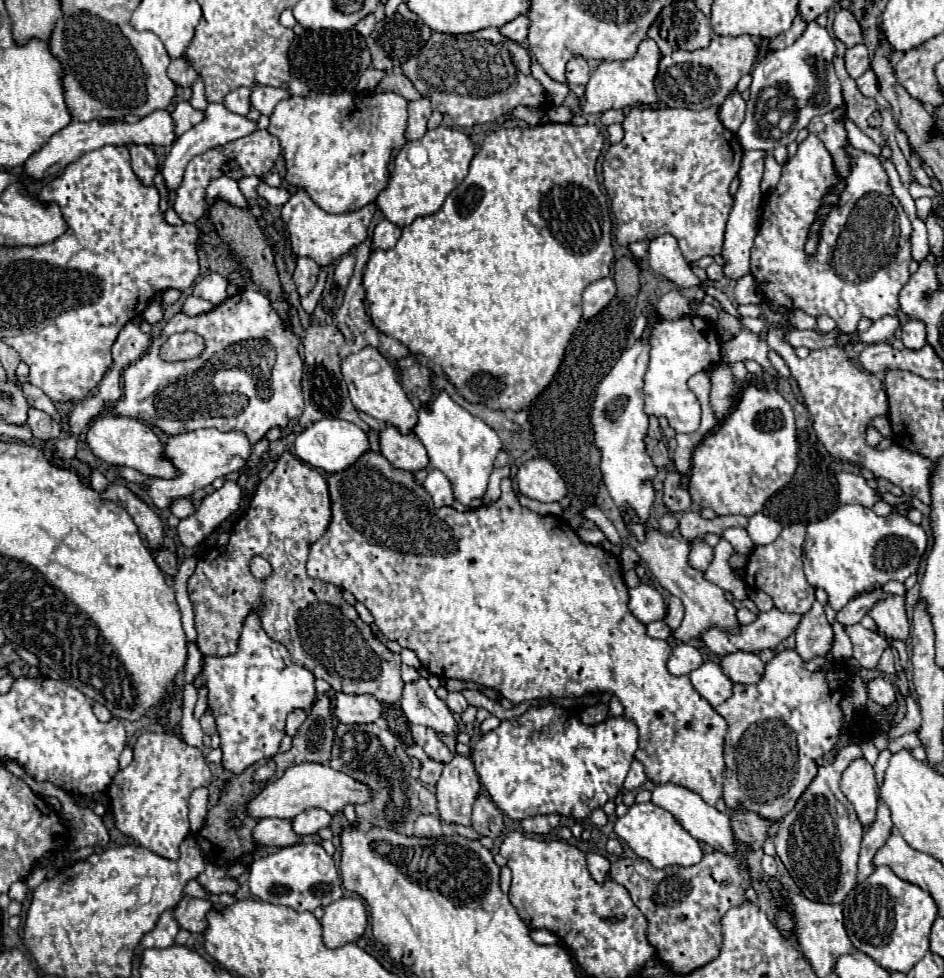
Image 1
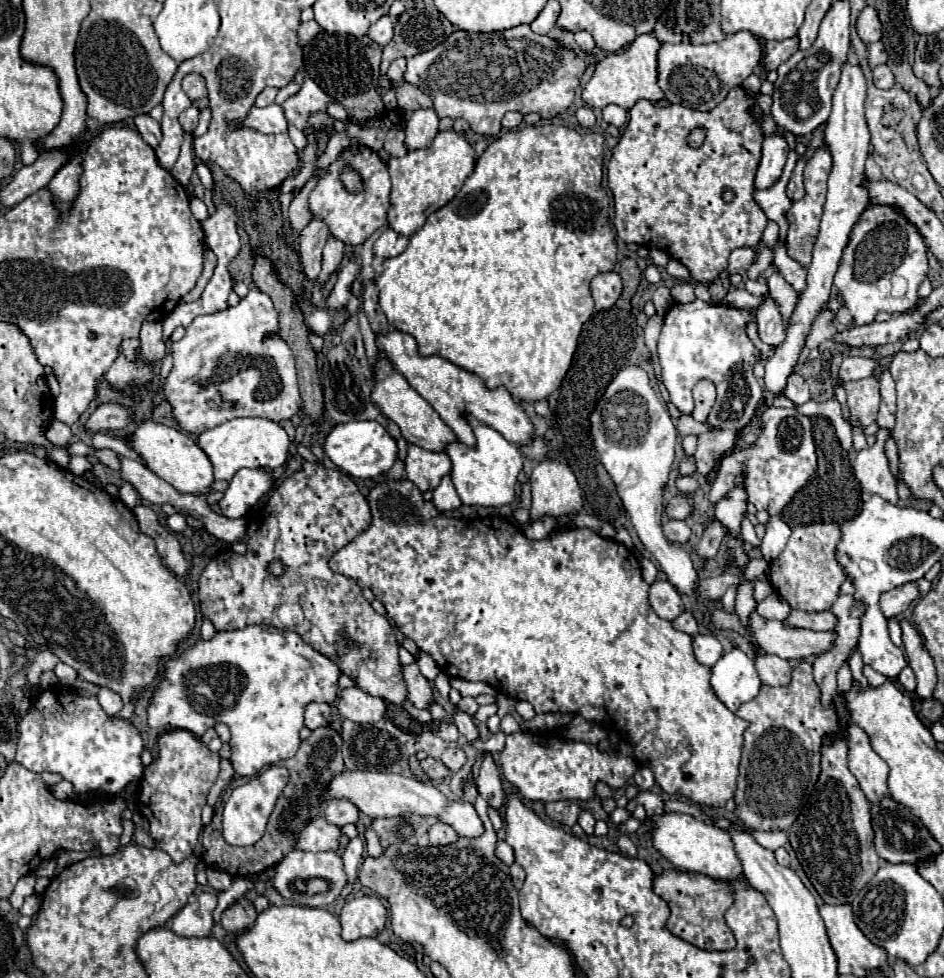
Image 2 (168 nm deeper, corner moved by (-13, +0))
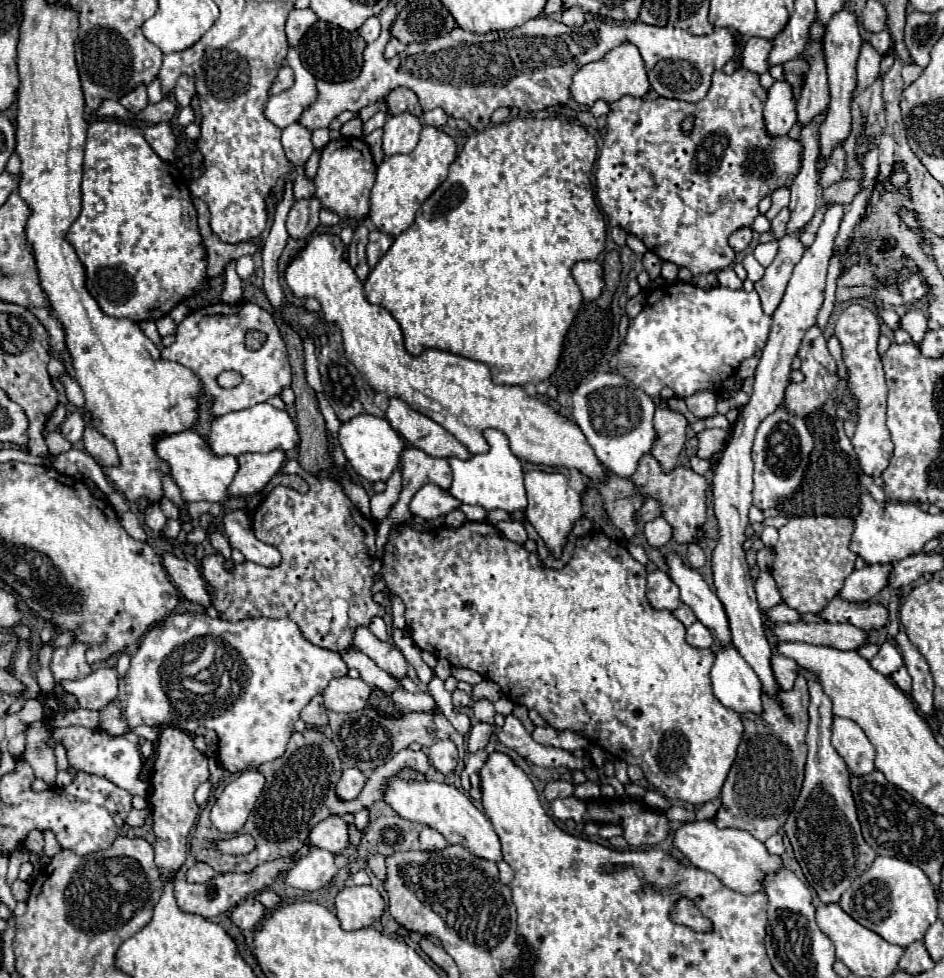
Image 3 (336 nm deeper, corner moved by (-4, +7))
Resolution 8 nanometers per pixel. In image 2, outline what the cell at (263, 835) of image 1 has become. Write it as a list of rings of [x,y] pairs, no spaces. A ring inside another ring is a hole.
[[[323,816],[311,820],[303,832],[299,834],[297,848],[299,850],[311,850],[311,852],[325,852],[325,850],[337,850],[339,848],[339,838],[341,838],[341,828],[325,822]]]

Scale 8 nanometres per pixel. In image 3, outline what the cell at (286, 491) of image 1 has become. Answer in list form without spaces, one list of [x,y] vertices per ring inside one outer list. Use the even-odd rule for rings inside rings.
[[[326,471],[318,475],[302,473],[308,481],[308,493],[298,493],[290,487],[274,487],[266,499],[260,503],[252,517],[252,529],[258,541],[272,545],[280,551],[282,563],[278,567],[264,567],[252,561],[234,563],[232,569],[226,569],[226,559],[222,555],[208,555],[202,559],[202,577],[210,587],[212,607],[218,611],[220,619],[240,621],[248,617],[272,617],[272,619],[290,619],[294,621],[302,635],[330,651],[348,651],[354,647],[354,631],[364,625],[368,627],[372,617],[384,617],[384,607],[372,601],[370,587],[374,583],[374,571],[368,569],[376,557],[376,525],[372,519],[364,517],[360,509],[346,497],[340,483],[332,479]]]

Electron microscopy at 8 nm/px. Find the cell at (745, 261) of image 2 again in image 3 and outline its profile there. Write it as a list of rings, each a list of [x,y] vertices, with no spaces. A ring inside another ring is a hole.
[[[744,227],[744,229],[736,231],[736,233],[732,233],[730,239],[728,239],[730,247],[734,249],[734,253],[744,251],[744,249],[750,245],[750,241],[752,241],[752,229],[748,229],[748,227]]]

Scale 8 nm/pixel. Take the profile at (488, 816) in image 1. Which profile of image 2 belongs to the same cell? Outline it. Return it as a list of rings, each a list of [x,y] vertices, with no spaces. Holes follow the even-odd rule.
[[[489,752],[481,756],[481,764],[477,770],[477,790],[487,800],[489,806],[501,808],[505,802],[505,792],[501,788],[501,776],[499,768]]]

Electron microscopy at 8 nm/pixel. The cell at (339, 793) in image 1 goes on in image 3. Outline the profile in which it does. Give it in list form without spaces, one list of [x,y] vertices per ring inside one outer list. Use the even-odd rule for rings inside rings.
[[[390,777],[382,789],[382,801],[390,805],[400,817],[418,821],[422,825],[430,825],[436,831],[440,831],[450,845],[462,843],[472,851],[476,857],[488,859],[488,861],[500,861],[500,839],[490,823],[490,819],[474,807],[470,797],[466,793],[460,793],[456,787],[450,787],[446,783],[436,781],[406,781],[402,777]]]

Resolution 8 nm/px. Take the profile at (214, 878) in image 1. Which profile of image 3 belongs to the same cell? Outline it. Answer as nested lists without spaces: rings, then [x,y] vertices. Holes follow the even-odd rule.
[[[196,863],[196,865],[186,873],[186,879],[188,879],[190,883],[208,883],[214,875],[216,875],[216,871],[214,871],[210,865],[206,865],[206,863]]]

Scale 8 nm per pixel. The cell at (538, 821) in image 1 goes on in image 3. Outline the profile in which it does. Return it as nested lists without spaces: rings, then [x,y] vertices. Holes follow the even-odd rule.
[[[554,781],[554,783],[548,783],[544,787],[544,797],[548,801],[554,801],[554,799],[560,799],[560,797],[570,797],[574,791],[572,783],[566,783],[566,781]]]

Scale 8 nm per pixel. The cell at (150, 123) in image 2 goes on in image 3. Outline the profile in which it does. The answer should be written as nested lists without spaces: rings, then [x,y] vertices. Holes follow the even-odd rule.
[[[136,87],[136,91],[124,95],[124,99],[120,99],[120,105],[126,107],[130,113],[140,113],[146,105],[148,105],[148,99],[146,99],[146,87]]]

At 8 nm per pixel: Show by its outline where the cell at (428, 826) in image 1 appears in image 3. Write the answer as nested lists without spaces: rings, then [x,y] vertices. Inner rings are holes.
[[[424,827],[420,833],[420,849],[422,851],[434,851],[434,849],[444,849],[448,843],[444,839],[444,835],[440,835],[436,829],[432,827]]]

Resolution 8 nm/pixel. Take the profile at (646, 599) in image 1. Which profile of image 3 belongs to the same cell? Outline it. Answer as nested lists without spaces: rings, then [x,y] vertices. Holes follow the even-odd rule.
[[[654,571],[648,575],[648,603],[654,609],[674,611],[680,605],[680,589],[664,571]]]

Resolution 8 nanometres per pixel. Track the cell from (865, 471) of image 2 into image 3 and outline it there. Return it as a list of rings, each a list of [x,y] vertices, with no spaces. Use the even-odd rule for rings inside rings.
[[[852,303],[838,317],[834,335],[838,337],[838,341],[842,345],[844,363],[850,373],[848,385],[856,397],[856,403],[858,403],[858,411],[856,411],[858,423],[856,423],[856,433],[852,437],[852,445],[854,445],[854,451],[856,451],[862,471],[870,477],[880,477],[884,473],[884,469],[890,465],[892,441],[890,441],[890,431],[886,427],[886,393],[888,391],[886,391],[882,361],[876,351],[876,343],[880,337],[878,317],[874,311],[866,309],[864,305]]]

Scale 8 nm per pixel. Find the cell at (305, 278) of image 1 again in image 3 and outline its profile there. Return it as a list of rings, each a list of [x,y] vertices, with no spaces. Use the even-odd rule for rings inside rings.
[[[300,199],[292,205],[288,213],[288,235],[292,239],[310,239],[318,229],[318,213],[320,213],[320,201],[318,199]]]

